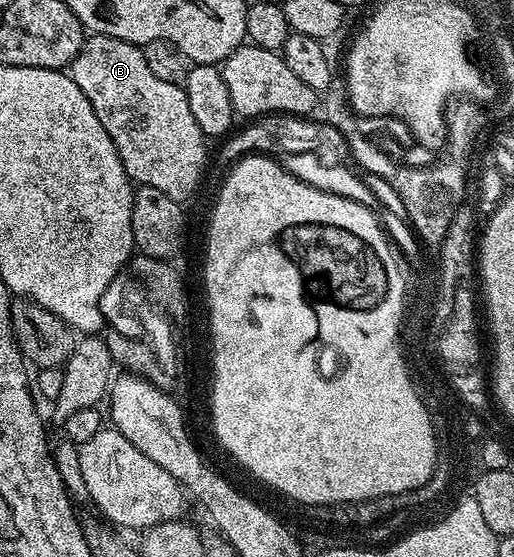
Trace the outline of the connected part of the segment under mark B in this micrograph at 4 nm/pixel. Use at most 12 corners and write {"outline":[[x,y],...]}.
{"outline":[[95,33],[68,67],[131,182],[177,201],[208,139],[185,88]]}

